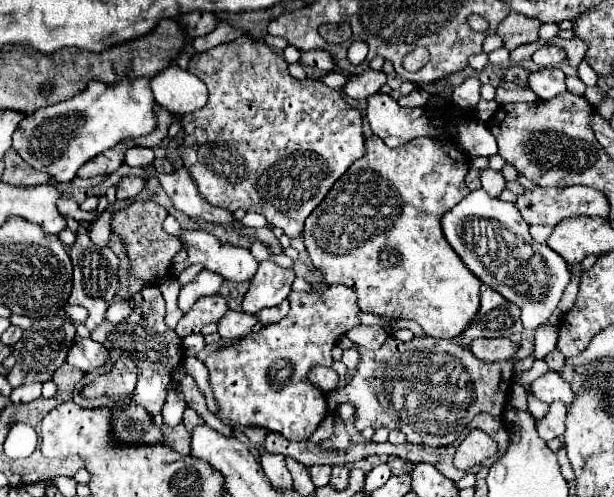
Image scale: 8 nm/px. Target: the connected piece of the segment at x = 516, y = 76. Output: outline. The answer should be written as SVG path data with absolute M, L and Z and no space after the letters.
M511 66L509 70L506 70L506 75L503 77L503 79L509 80L510 82L515 82L521 86L528 87L529 74L530 71L525 70L525 68L521 68L521 66Z

